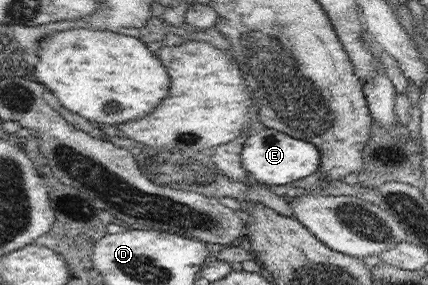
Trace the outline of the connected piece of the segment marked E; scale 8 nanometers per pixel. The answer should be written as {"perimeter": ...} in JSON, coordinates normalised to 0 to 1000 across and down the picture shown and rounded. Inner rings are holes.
{"perimeter":[[[610,442],[589,460],[565,516],[570,596],[591,628],[621,649],[673,646],[738,607],[748,582],[748,551],[748,526],[729,498],[710,498],[659,470],[652,456]]]}

